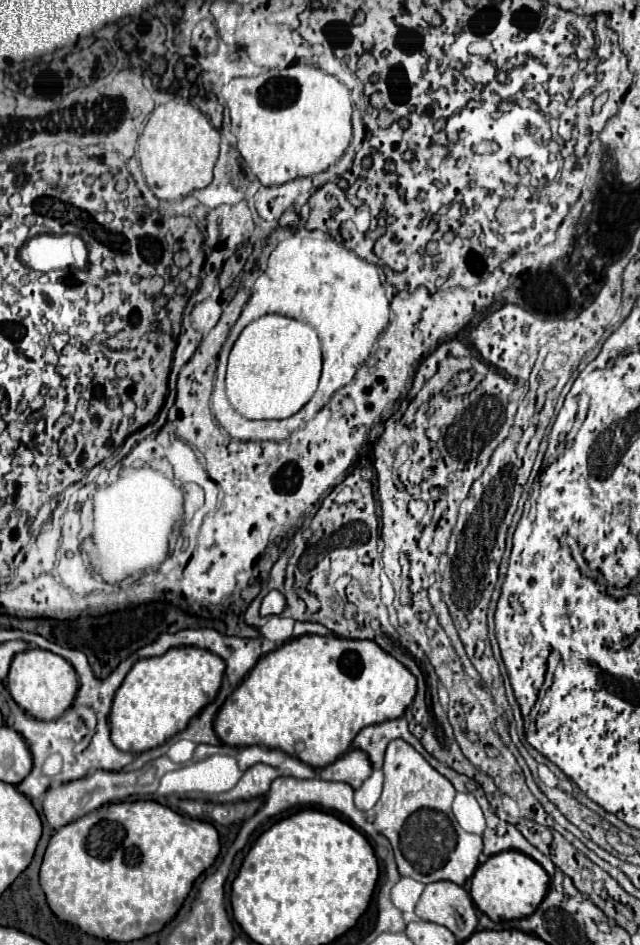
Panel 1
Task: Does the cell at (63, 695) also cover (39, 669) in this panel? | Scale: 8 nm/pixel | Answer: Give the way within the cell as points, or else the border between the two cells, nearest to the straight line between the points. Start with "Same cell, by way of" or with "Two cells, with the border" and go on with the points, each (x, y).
Same cell, by way of (50, 680)

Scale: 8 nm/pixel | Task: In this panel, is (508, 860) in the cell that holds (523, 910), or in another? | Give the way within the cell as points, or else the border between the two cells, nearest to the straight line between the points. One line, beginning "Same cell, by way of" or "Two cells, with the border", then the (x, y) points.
Same cell, by way of (510, 898)

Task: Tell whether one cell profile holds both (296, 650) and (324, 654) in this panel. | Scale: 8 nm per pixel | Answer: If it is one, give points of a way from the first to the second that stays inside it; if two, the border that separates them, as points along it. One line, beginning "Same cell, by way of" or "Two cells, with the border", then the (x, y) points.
Same cell, by way of (311, 646)

